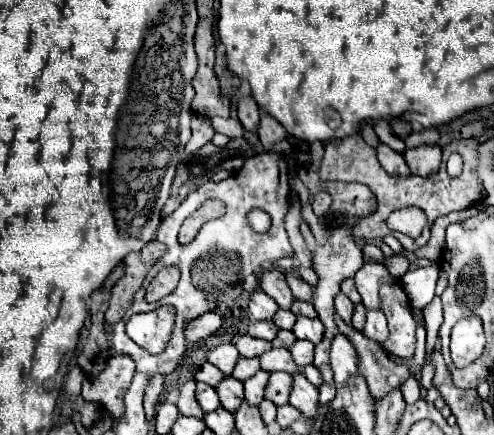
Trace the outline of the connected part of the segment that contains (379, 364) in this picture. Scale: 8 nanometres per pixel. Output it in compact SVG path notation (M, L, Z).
M336 317L336 327L356 347L358 373L366 377L372 397L382 399L388 391L400 387L408 379L410 369L406 365L392 361L386 355L386 351L380 347L380 343L366 339L366 335L362 331L354 329L352 325L346 325L340 317Z

